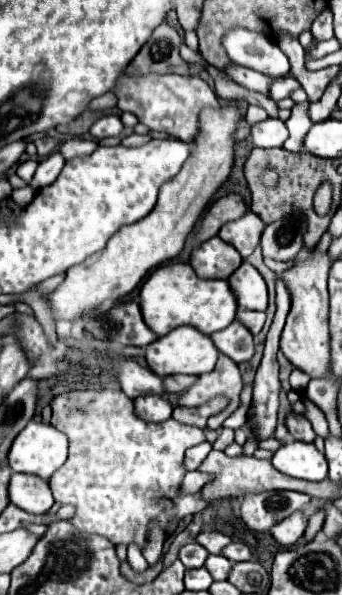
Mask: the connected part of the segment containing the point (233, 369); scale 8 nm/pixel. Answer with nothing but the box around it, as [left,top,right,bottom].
[180,354,242,430]

